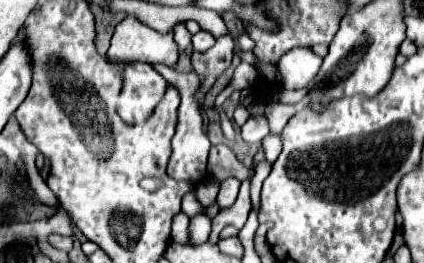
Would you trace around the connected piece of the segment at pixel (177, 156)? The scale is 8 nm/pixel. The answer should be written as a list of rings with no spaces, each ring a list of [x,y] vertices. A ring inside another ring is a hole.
[[[154,64],[152,66],[158,74],[162,74],[162,78],[174,86],[180,96],[182,96],[182,102],[180,102],[180,108],[178,108],[178,128],[176,128],[176,138],[172,140],[172,154],[170,156],[170,162],[168,162],[168,174],[172,174],[172,178],[176,180],[188,180],[188,178],[205,178],[207,175],[207,160],[211,143],[208,139],[206,132],[204,131],[204,118],[202,118],[202,104],[198,104],[196,100],[196,94],[198,94],[198,88],[200,88],[200,76],[196,74],[196,70],[188,72],[188,74],[182,74],[182,72],[176,72],[164,64]]]

